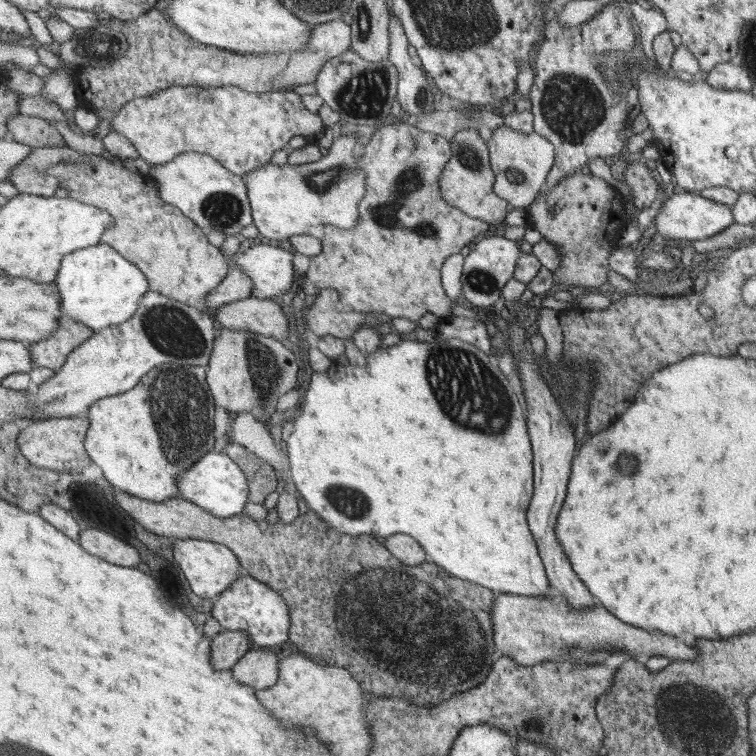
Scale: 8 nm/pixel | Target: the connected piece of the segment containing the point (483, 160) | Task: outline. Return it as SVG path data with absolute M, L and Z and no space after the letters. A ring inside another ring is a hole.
M466 129L456 133L454 141L452 141L453 155L446 163L445 170L441 174L441 193L445 200L462 212L469 214L471 217L478 217L480 220L486 221L491 228L499 226L508 214L508 201L500 198L493 189L496 175L491 167L489 159L489 150L484 139L480 137L478 130Z

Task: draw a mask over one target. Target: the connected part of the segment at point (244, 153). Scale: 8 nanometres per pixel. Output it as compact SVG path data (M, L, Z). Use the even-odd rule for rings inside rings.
M236 85L233 87L234 112L232 112L232 86L228 87L228 92L224 90L224 87L169 86L150 96L133 98L116 111L111 132L116 131L126 136L147 163L166 164L182 153L198 152L213 156L230 169L230 172L237 173L244 178L245 174L270 162L276 150L288 149L288 142L294 136L304 136L312 140L324 128L322 120L318 118L318 113L310 114L304 108L300 95L294 94L293 90L255 93Z

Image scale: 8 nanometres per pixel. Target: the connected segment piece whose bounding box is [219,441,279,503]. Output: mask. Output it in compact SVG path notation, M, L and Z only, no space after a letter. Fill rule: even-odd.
M223 441L228 444L226 448L219 448L226 453L245 472L249 480L249 502L264 503L267 496L279 487L274 470L266 464L262 464L254 454L249 453L245 448L234 442Z

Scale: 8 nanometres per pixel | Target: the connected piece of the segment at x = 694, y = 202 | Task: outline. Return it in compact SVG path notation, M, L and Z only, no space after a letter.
M669 190L668 197L661 202L654 221L658 232L666 239L706 240L734 224L735 218L728 205L708 200L695 192L675 193Z

